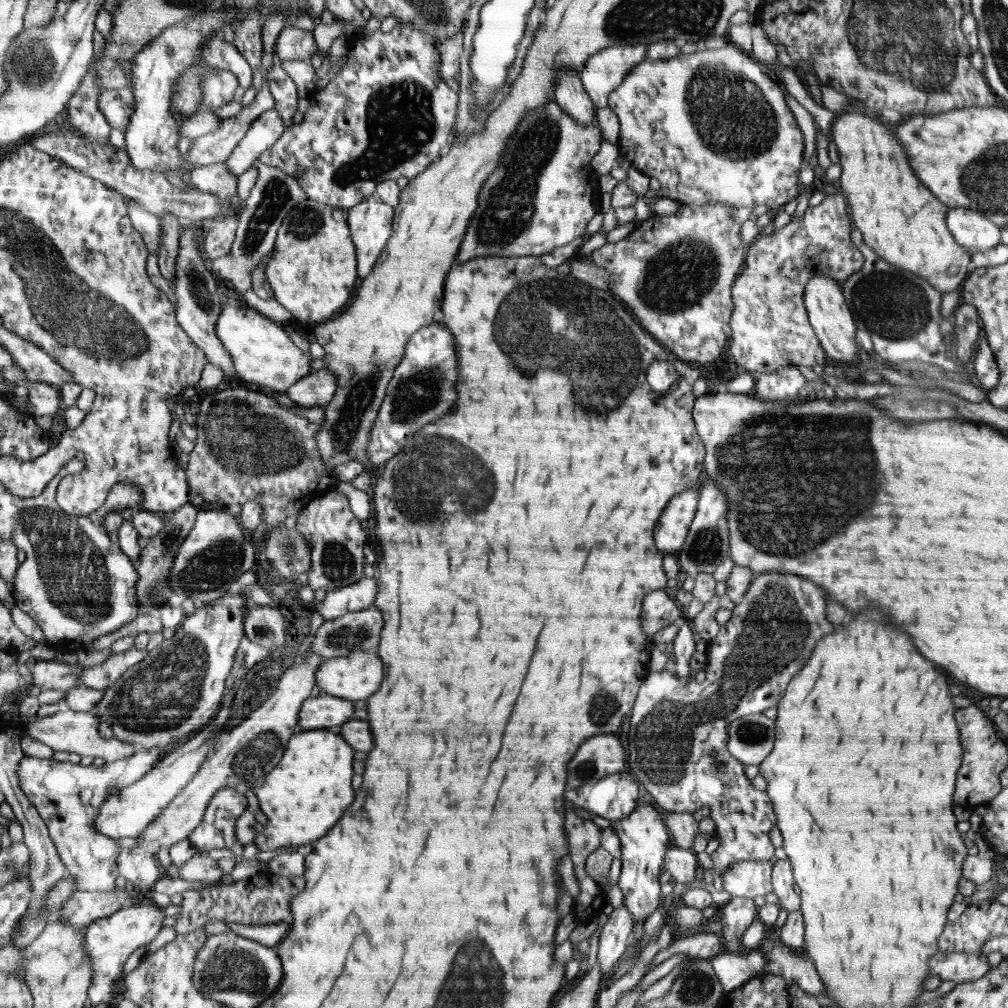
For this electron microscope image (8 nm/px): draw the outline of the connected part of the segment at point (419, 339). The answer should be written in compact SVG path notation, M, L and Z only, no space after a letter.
M439 318L435 323L414 332L408 339L402 362L396 366L396 372L388 381L386 396L380 405L379 417L376 418L372 429L370 447L368 447L370 464L367 467L372 468L373 472L378 474L392 456L404 449L408 439L417 430L420 430L428 422L435 422L435 420L442 418L454 406L454 402L458 398L456 390L454 390L456 378L459 378L456 338Z

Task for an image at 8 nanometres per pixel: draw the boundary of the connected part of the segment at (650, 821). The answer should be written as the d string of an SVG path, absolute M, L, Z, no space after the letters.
M647 803L638 805L626 818L611 821L611 827L619 838L620 860L622 862L621 874L617 885L624 895L624 904L633 914L634 929L632 936L635 938L633 944L628 949L627 956L637 957L641 949L639 940L644 938L644 928L642 922L651 912L654 912L660 904L662 894L660 893L659 876L663 868L666 849L668 848L668 828L662 819L663 813Z

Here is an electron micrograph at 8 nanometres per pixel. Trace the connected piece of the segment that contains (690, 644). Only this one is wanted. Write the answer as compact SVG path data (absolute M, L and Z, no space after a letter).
M684 616L677 622L678 632L674 637L674 659L672 672L676 678L690 678L690 660L695 652L694 630L690 622Z

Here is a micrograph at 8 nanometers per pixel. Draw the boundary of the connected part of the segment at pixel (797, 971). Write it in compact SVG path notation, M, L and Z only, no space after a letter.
M765 938L762 939L759 950L767 958L763 973L783 976L789 985L798 984L806 993L825 994L825 984L812 960L802 958L798 952L778 941Z

